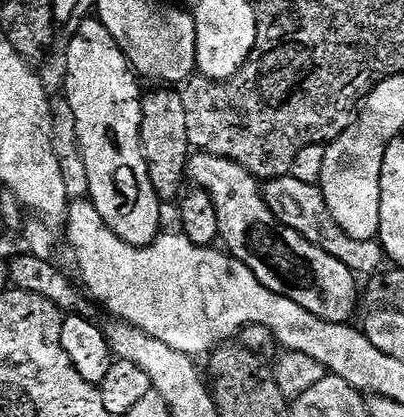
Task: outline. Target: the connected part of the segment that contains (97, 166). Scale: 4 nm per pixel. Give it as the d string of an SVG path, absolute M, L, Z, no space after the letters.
M97 17L83 20L73 38L66 44L66 91L64 98L70 102L76 113L78 144L88 169L90 185L89 202L104 217L104 221L115 233L131 243L133 247L148 247L158 238L162 227L163 204L150 180L150 165L142 151L142 101L143 84L133 67L126 60L126 54L116 45L112 33Z

